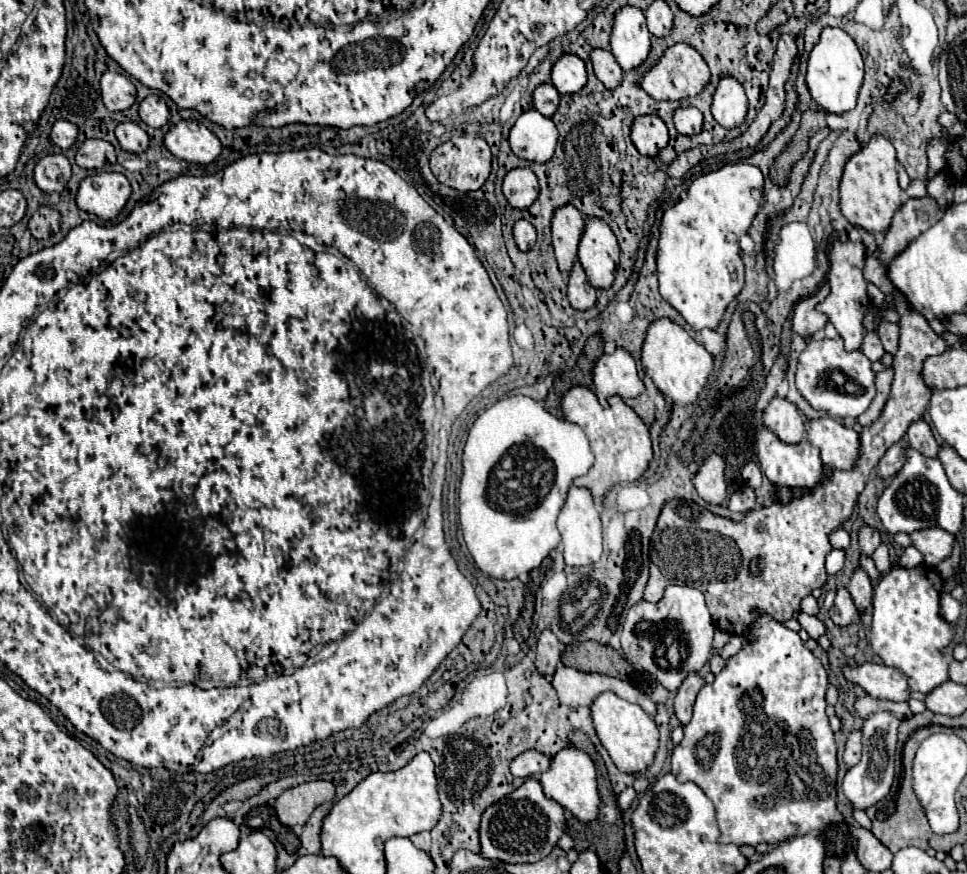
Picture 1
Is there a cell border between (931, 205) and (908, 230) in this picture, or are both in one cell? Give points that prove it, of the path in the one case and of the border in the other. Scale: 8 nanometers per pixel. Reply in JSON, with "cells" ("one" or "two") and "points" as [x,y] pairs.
{"cells":"one","points":[[914,227]]}

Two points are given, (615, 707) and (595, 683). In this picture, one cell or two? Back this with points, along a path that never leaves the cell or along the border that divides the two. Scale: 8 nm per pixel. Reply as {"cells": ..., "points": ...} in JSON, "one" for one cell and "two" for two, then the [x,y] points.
{"cells":"two","points":[[590,707],[601,694],[614,692],[619,698],[637,704],[649,716],[653,717]]}

